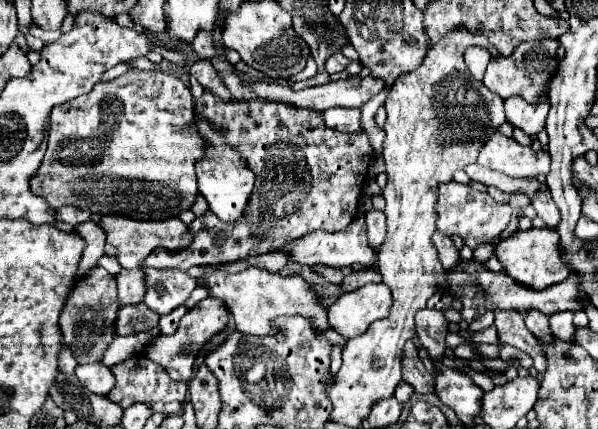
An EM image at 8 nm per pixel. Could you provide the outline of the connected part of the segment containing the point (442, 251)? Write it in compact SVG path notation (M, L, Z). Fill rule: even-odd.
M439 232L433 234L433 246L437 248L437 258L445 268L453 268L453 260L457 260L459 252L453 246L453 240L445 240L445 236L441 236Z

